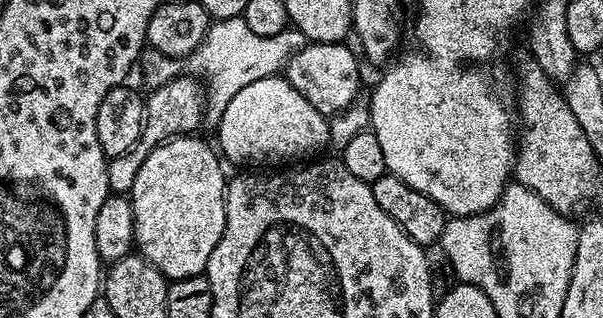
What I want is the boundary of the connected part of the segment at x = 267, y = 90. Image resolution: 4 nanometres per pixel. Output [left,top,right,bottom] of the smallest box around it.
[215,75,329,170]

